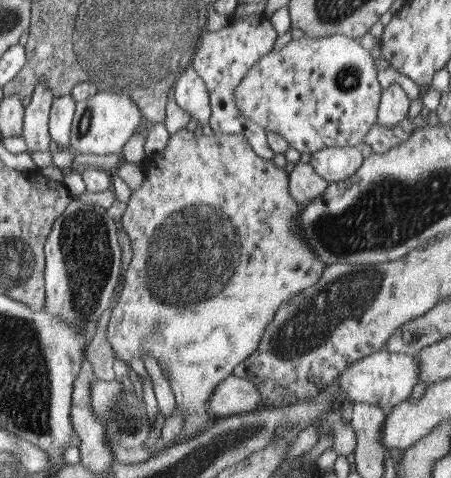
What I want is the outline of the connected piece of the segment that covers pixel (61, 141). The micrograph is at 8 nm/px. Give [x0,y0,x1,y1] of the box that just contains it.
[50,94,76,149]

